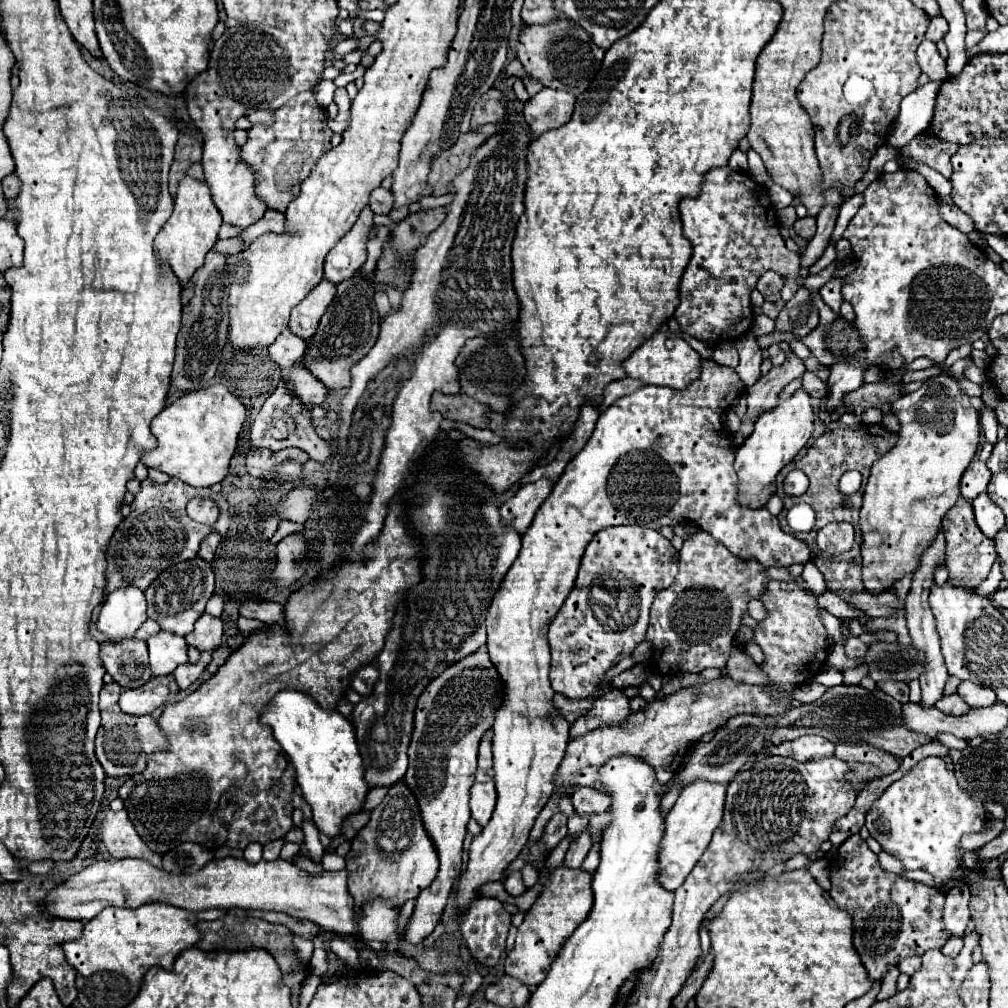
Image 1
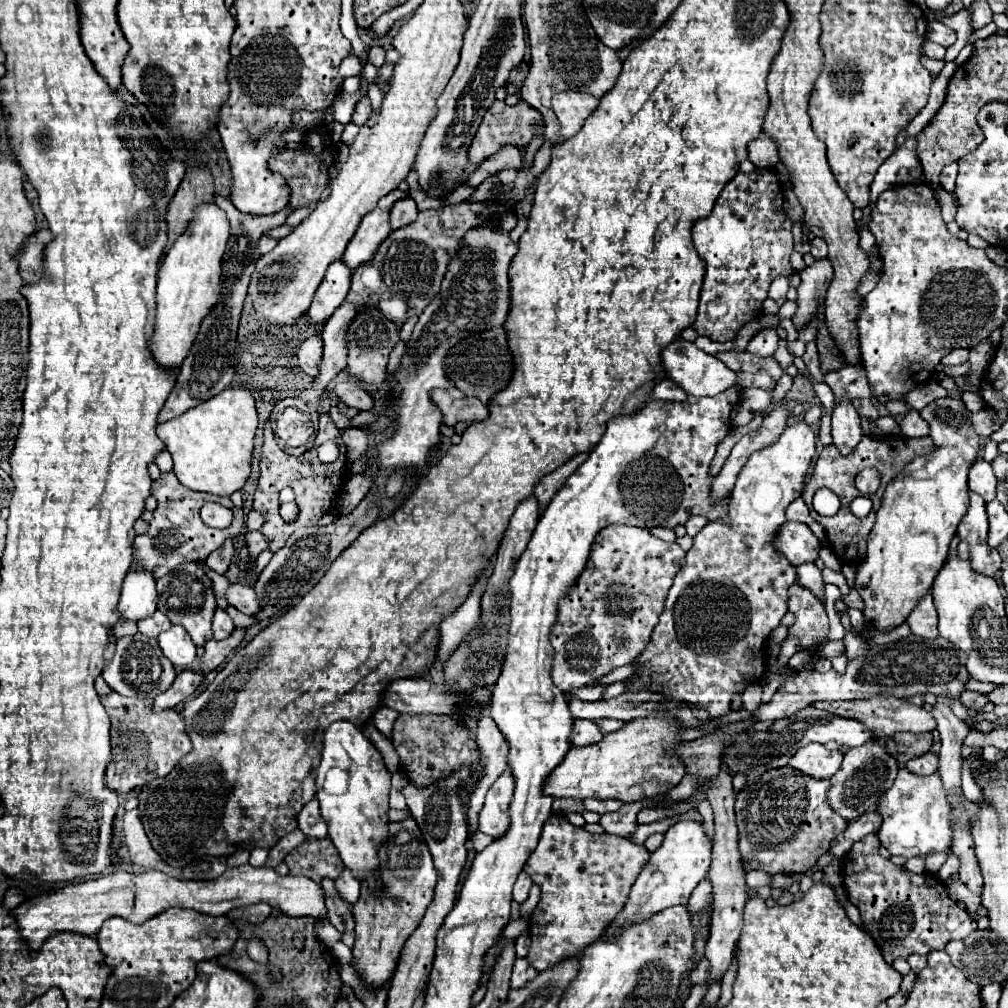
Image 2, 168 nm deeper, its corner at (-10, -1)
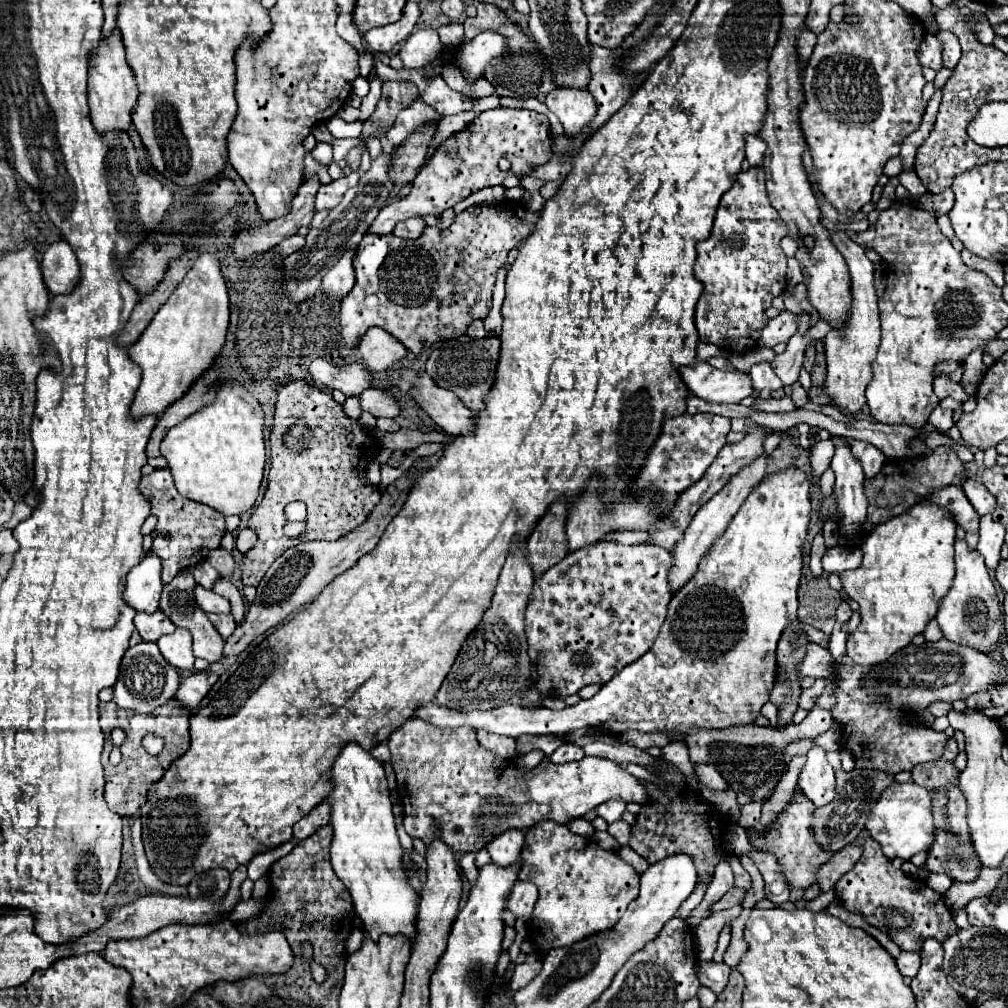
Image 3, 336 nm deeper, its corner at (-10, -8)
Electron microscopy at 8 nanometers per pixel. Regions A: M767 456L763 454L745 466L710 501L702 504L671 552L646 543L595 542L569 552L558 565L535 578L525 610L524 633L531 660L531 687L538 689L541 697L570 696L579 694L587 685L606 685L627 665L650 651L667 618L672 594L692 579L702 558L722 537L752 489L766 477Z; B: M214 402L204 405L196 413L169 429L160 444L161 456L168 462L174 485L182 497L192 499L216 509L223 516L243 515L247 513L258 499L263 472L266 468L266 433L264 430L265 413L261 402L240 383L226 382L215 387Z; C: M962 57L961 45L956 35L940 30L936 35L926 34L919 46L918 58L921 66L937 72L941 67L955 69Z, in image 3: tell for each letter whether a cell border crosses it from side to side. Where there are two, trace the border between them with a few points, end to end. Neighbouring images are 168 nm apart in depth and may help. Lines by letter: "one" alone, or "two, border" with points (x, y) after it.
A: two, border (671, 552), (671, 566), (667, 574), (671, 594)
B: one
C: two, border (937, 35), (942, 45), (942, 65)

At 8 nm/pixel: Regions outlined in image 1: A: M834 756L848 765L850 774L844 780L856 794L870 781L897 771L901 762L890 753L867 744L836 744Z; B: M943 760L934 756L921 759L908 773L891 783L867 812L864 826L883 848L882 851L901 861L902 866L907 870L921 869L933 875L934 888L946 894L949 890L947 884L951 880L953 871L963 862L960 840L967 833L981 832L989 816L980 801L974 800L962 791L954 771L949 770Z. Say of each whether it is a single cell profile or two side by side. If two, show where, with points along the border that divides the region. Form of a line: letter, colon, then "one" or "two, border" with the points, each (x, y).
A: one
B: one

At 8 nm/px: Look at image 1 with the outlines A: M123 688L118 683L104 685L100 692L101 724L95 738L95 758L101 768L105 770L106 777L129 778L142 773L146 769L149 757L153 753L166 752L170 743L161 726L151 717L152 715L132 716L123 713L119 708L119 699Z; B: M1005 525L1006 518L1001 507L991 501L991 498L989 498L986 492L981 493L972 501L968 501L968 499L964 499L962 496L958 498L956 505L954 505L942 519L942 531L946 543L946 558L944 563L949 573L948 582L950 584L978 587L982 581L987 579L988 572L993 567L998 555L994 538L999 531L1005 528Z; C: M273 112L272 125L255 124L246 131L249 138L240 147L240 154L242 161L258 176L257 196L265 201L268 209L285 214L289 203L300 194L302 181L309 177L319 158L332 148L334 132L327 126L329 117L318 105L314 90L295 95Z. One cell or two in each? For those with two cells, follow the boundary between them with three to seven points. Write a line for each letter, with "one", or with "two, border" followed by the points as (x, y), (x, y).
A: one
B: two, border (972, 501), (971, 505), (976, 525), (986, 536), (993, 539)
C: one

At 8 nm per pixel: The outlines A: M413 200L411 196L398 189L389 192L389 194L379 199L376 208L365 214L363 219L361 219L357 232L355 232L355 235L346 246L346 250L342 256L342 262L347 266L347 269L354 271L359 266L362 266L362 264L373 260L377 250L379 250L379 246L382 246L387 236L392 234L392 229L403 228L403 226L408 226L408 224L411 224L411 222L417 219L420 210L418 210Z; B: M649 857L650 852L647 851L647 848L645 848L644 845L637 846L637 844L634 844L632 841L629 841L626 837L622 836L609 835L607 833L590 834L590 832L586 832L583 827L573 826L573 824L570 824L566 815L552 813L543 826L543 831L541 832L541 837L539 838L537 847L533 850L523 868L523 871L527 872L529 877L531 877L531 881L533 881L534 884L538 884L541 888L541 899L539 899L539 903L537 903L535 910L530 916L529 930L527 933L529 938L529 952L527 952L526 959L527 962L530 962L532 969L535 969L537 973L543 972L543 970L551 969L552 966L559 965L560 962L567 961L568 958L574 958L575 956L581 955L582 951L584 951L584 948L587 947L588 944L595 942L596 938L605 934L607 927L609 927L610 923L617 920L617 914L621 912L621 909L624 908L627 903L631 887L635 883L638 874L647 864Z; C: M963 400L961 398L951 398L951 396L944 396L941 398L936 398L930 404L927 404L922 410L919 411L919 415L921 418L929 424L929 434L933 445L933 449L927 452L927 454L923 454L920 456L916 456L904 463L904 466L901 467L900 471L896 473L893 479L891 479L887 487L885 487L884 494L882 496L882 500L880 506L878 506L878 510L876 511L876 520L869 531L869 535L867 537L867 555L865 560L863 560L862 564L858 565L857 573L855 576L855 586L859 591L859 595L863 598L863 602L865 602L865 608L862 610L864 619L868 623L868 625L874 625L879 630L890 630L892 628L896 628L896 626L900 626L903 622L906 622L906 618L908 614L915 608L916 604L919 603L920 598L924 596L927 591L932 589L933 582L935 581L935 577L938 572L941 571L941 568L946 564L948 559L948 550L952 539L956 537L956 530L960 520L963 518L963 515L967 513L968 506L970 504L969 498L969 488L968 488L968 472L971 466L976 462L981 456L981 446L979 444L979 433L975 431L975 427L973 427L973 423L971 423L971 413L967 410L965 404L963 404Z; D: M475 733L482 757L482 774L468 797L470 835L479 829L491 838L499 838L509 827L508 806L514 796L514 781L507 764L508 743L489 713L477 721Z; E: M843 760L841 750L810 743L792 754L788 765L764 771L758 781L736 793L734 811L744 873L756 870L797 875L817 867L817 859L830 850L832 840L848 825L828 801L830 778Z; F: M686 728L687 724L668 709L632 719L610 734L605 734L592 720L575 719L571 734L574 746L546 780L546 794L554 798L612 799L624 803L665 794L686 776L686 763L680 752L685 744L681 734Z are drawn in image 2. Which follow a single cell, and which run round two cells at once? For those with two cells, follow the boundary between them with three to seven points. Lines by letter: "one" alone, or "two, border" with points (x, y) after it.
A: two, border (407, 194), (390, 207), (388, 215), (389, 224), (392, 228)
B: one
C: one
D: two, border (507, 769), (485, 792), (482, 805), (478, 811), (478, 828)
E: two, border (787, 765), (814, 777), (829, 778)
F: two, border (605, 734), (598, 741), (574, 746)

